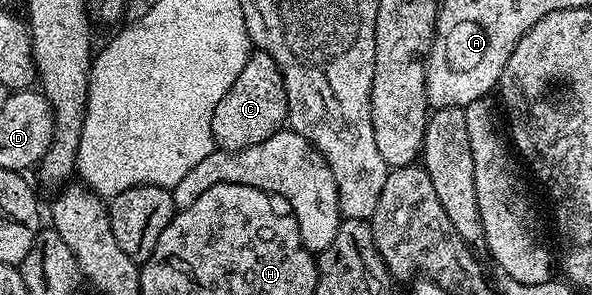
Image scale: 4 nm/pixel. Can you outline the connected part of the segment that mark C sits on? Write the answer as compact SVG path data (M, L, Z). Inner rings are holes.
M251 52L248 63L244 63L244 71L240 71L240 75L236 75L236 83L232 83L228 95L224 95L224 99L220 99L220 103L216 103L216 111L212 115L212 135L215 146L227 153L256 147L256 143L264 143L264 139L279 132L286 120L286 92L282 76L276 67L276 59L272 59L272 55L267 53Z

